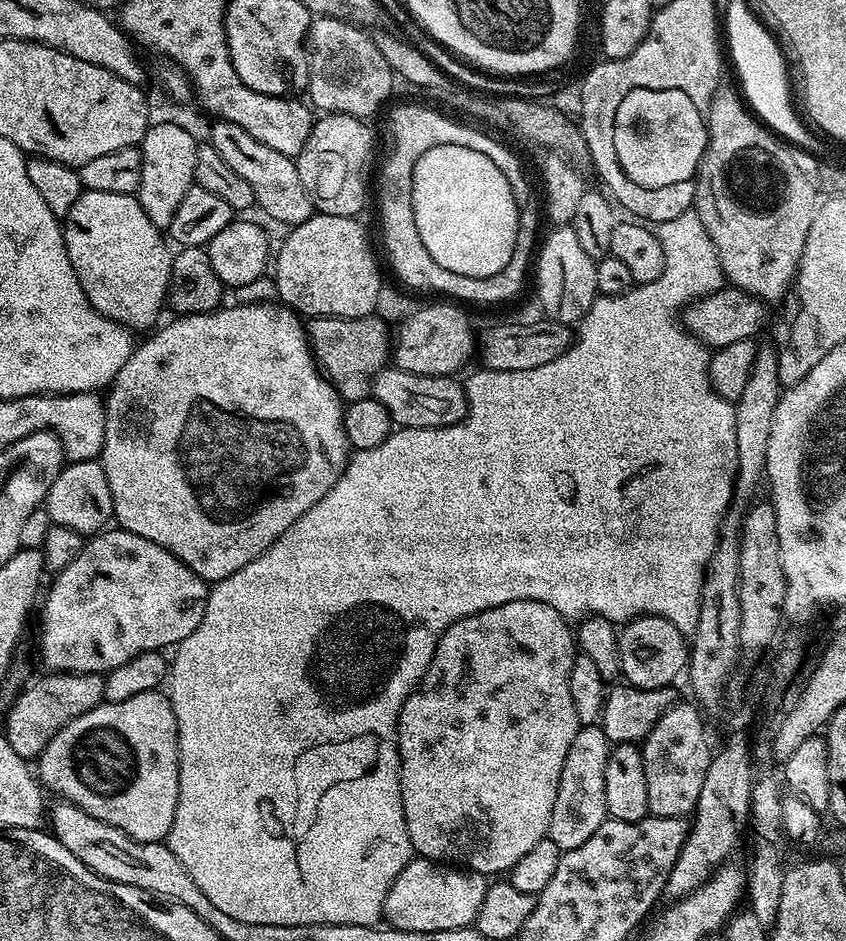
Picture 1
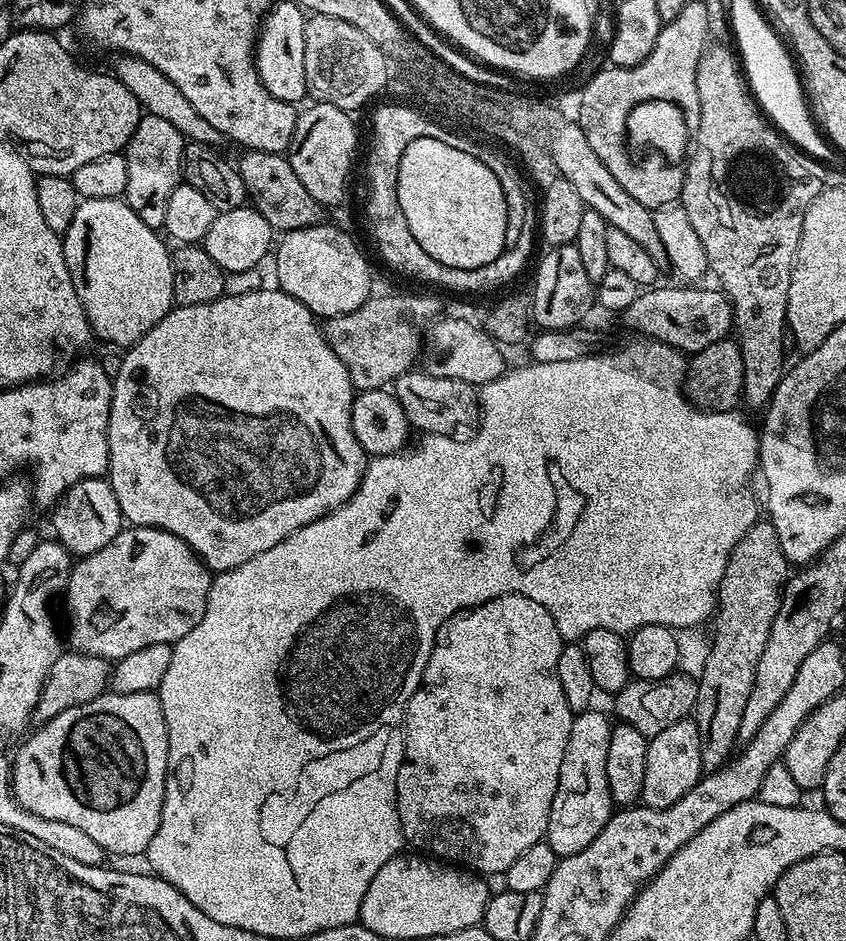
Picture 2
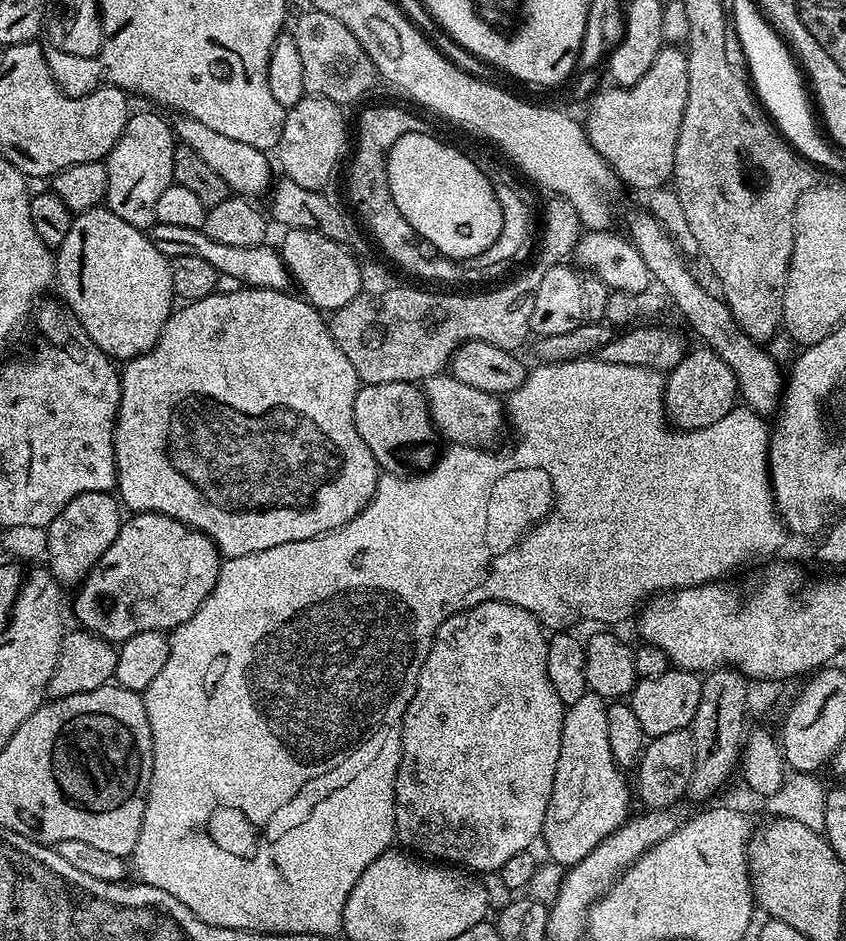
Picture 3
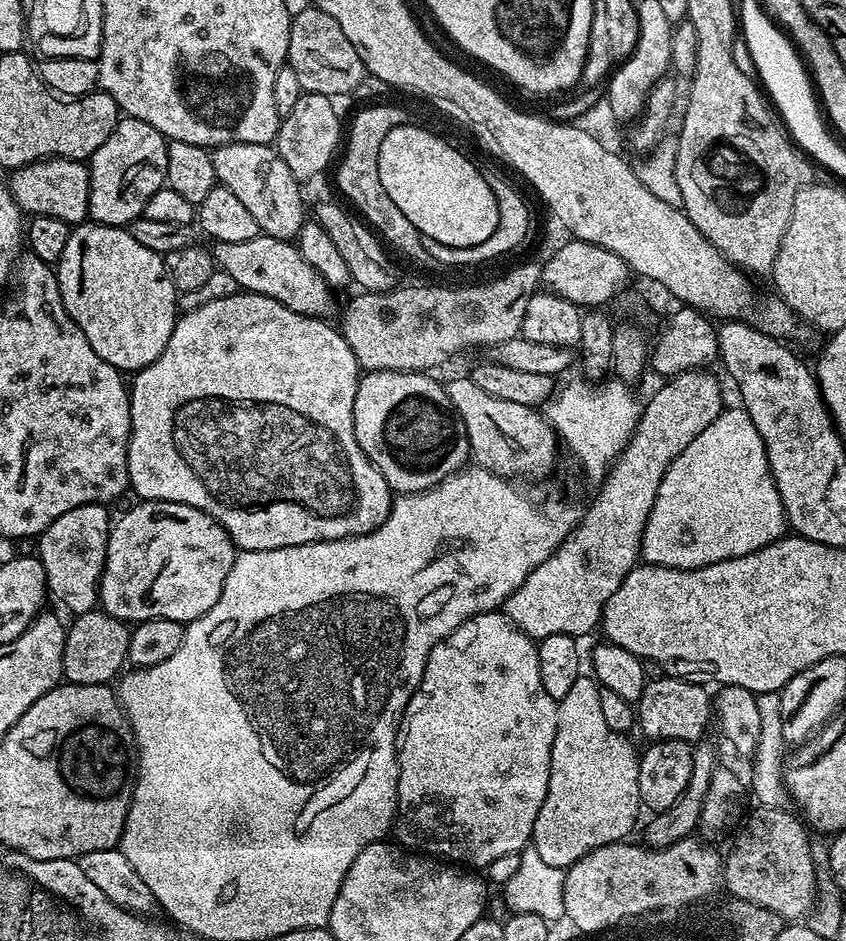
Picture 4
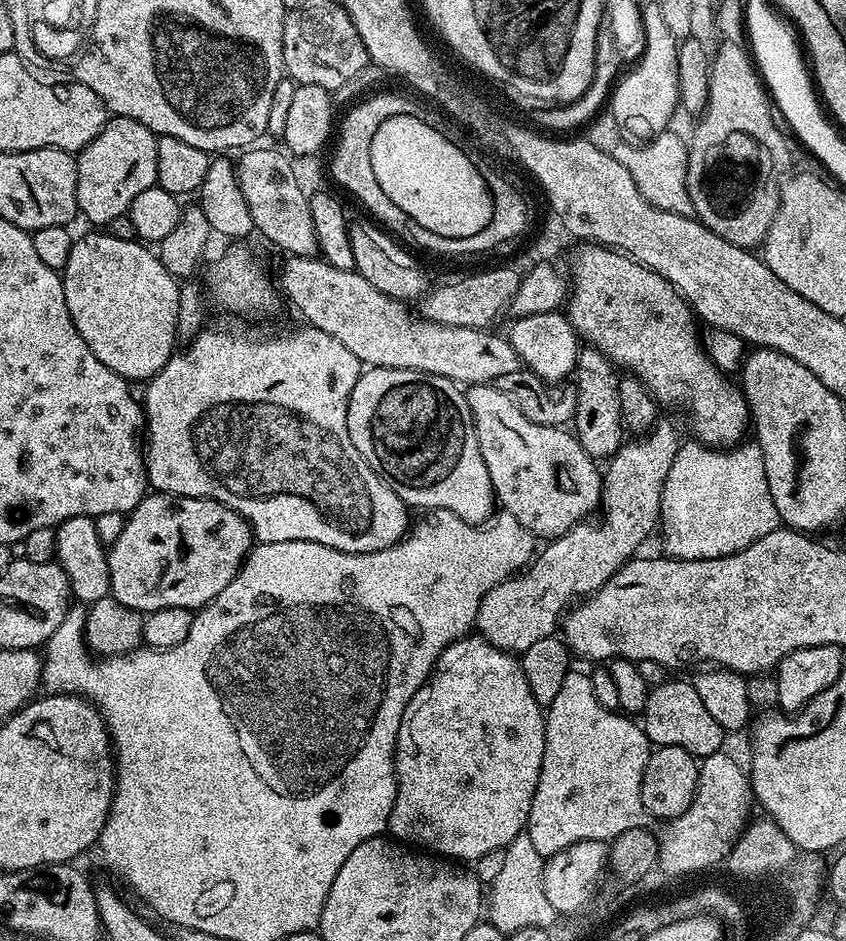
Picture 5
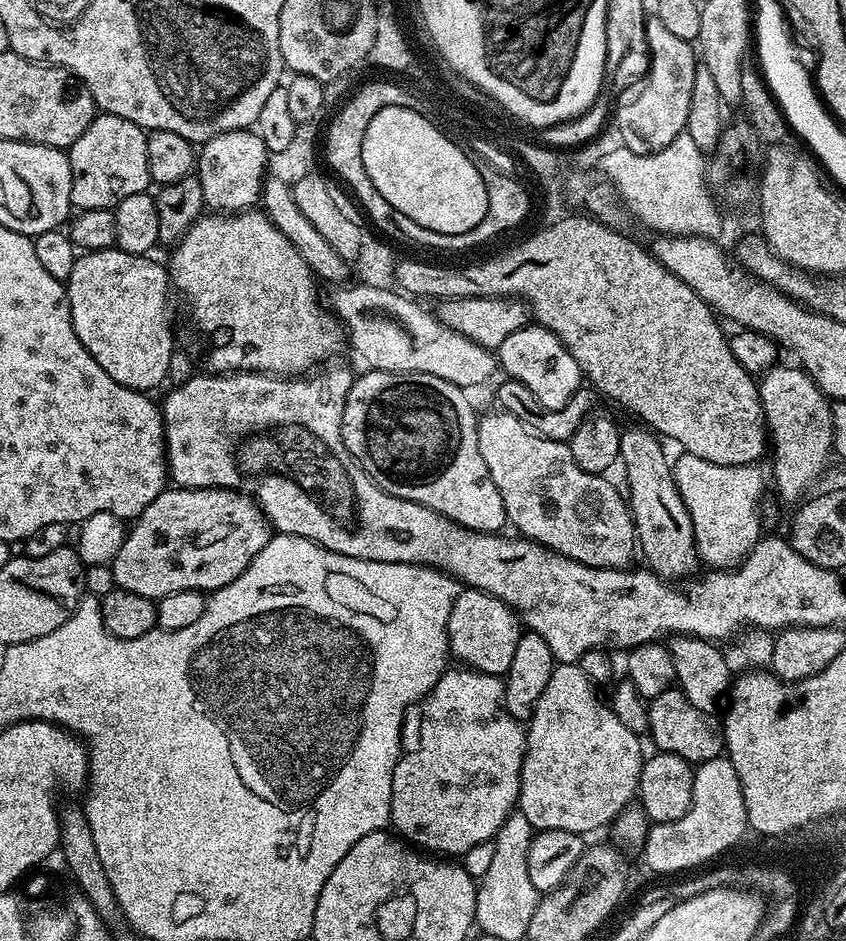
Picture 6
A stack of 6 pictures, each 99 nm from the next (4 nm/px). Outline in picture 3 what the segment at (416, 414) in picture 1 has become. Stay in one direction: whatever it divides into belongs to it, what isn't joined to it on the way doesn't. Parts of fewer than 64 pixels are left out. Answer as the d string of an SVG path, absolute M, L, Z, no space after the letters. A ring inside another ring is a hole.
M450 374L431 376L423 381L422 391L428 399L428 413L439 433L456 446L466 448L491 449L492 444L506 432L506 408L501 397L486 394L486 390L474 390L474 386L466 386L466 382L458 382Z

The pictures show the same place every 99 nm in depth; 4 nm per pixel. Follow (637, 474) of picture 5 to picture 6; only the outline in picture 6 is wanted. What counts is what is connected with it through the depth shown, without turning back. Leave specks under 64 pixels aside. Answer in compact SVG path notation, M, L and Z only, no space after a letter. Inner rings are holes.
M465 587L450 612L448 646L453 657L461 665L485 672L491 676L507 677L510 662L514 662L514 650L522 635L522 621L506 602L494 598L477 588Z

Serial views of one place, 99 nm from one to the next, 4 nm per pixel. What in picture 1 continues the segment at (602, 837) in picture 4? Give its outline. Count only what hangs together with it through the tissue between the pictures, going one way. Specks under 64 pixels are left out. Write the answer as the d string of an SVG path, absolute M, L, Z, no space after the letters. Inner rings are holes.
M599 723L583 725L574 734L574 742L570 742L570 754L566 754L566 762L562 766L562 778L558 782L558 798L554 798L554 814L550 814L550 826L547 834L547 839L558 842L558 846L562 850L582 846L582 842L586 842L586 838L590 838L590 834L594 834L594 830L598 830L598 826L602 826L602 822L609 819L608 811L606 810L606 762L608 761L609 747L606 734L600 729Z

